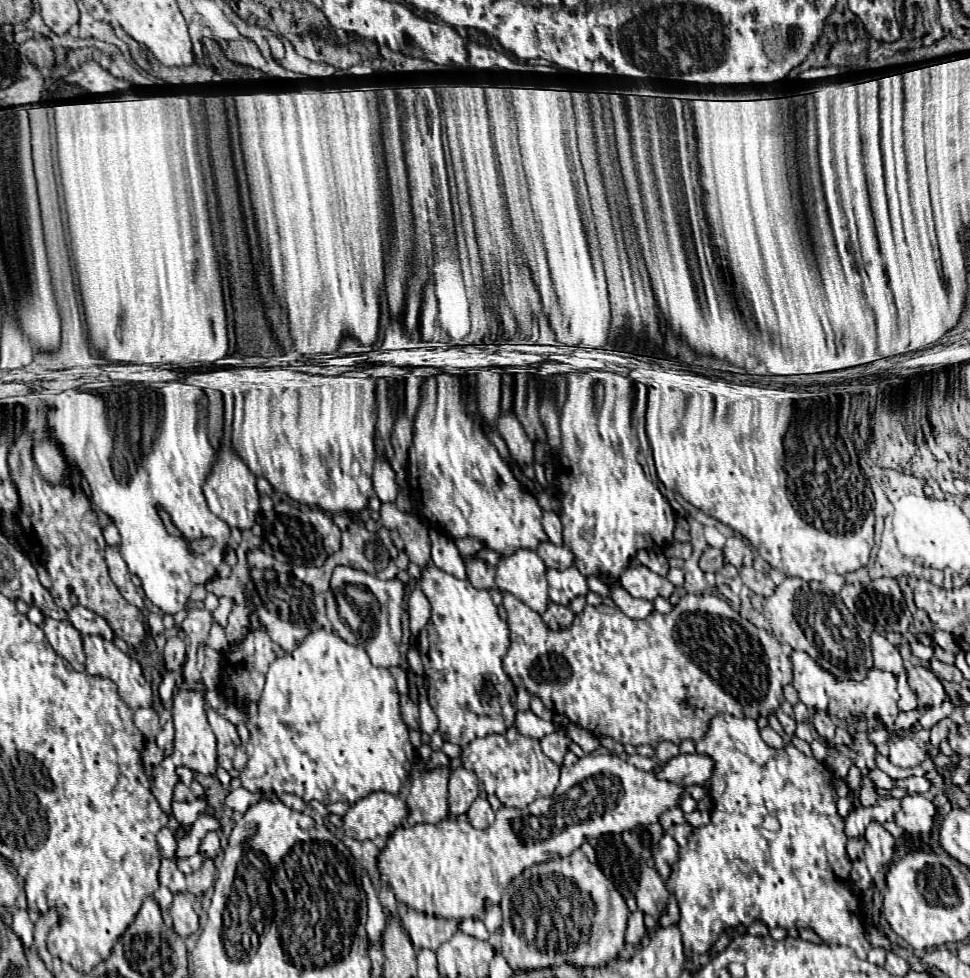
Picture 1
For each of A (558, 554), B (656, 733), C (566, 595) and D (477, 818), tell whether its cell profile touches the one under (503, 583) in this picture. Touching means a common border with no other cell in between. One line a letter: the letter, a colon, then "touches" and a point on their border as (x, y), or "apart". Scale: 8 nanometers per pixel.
A: touches (541, 559)
B: touches (522, 602)
C: touches (547, 584)
D: apart

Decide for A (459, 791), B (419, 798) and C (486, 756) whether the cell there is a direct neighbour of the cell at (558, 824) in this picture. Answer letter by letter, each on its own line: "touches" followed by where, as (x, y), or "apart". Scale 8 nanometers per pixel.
A: touches (456, 817)
B: touches (426, 822)
C: touches (538, 798)

